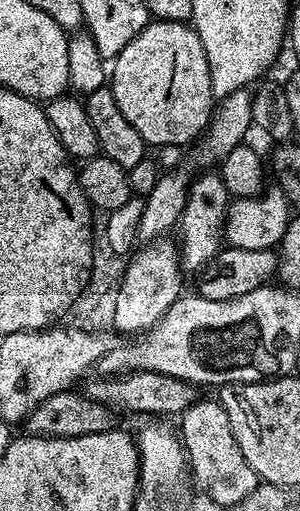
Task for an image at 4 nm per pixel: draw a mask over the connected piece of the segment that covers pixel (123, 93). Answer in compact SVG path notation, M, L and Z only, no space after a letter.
M147 22L146 27L130 41L128 48L124 48L124 52L120 52L112 60L108 70L108 85L112 96L116 96L120 112L124 112L128 124L132 124L136 132L140 132L150 148L186 146L190 141L193 143L209 126L210 115L216 105L212 80L208 76L208 56L204 56L204 44L200 44L200 36L193 25L186 22Z

